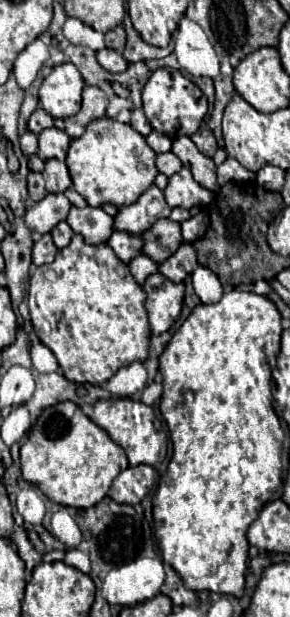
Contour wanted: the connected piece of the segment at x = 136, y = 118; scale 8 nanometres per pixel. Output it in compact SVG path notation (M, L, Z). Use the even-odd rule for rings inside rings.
M141 108L139 110L131 110L131 122L129 124L143 136L147 136L151 132L151 126L149 126L149 122L147 122L147 118L145 118Z

